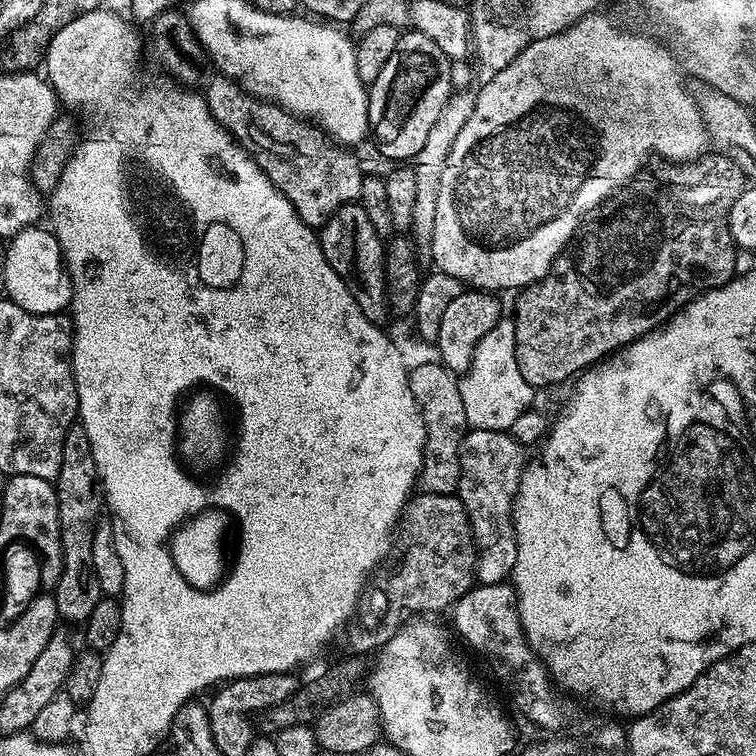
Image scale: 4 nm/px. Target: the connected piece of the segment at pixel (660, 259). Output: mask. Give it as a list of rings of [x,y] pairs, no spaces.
[[[728,171],[677,188],[656,180],[633,179],[607,205],[608,212],[601,211],[592,218],[597,220],[587,221],[588,229],[586,224],[574,246],[560,253],[541,280],[519,289],[514,314],[517,364],[522,378],[532,388],[541,390],[571,376],[579,377],[617,350],[656,331],[672,319],[677,309],[695,300],[701,292],[720,288],[734,279],[738,272],[738,249],[728,229],[728,215],[744,191],[746,181],[739,172]]]

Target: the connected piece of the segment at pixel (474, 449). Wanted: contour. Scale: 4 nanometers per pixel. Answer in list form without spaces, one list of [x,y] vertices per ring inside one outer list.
[[[471,429],[464,433],[460,447],[458,495],[472,523],[476,543],[476,578],[481,584],[505,583],[511,577],[518,558],[512,507],[524,473],[524,452],[525,445],[518,443],[511,431]]]

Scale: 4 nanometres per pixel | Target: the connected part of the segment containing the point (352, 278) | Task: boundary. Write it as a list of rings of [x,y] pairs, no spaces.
[[[359,202],[342,205],[338,211],[328,218],[318,232],[320,238],[320,249],[326,256],[326,262],[348,283],[350,294],[354,302],[358,302],[358,310],[366,318],[370,318],[372,324],[383,325],[384,319],[389,319],[390,309],[388,307],[388,296],[384,292],[384,250],[385,241],[376,235],[370,218],[366,218],[366,210]]]

